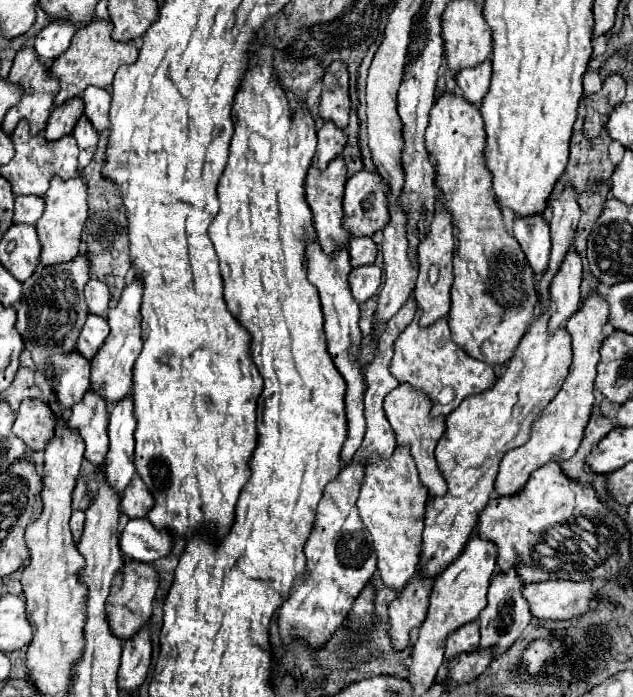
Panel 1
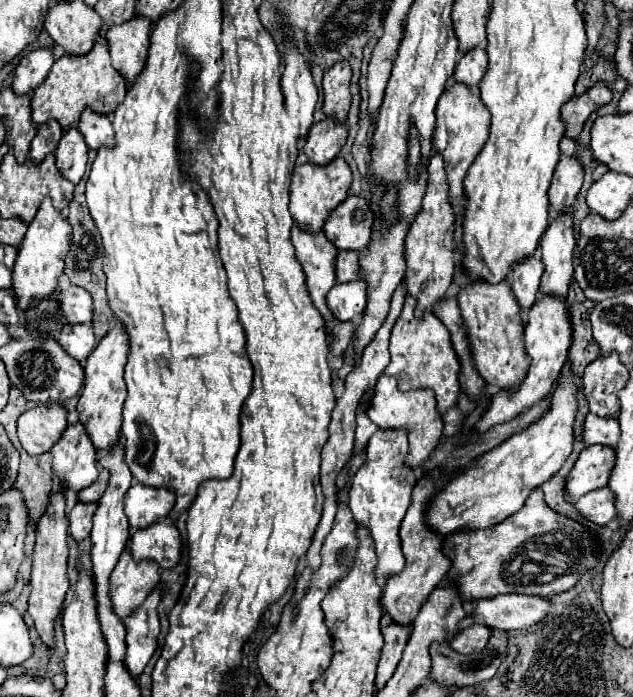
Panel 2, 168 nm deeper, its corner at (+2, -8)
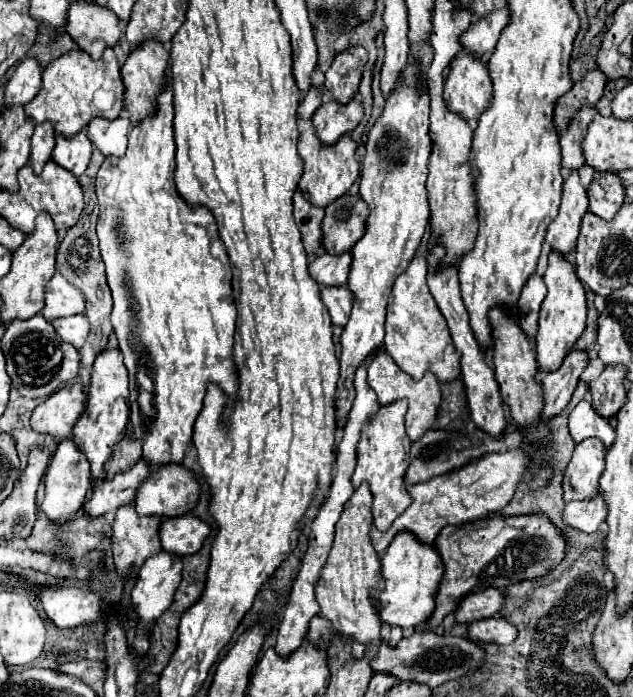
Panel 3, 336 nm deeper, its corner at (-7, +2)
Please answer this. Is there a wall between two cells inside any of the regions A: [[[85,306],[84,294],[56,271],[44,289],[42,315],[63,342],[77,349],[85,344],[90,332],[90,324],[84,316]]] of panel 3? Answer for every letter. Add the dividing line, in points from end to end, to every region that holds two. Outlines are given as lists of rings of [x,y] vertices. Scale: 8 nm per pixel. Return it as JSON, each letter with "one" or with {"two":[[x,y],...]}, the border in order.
{"A":{"two":[[83,313],[55,317],[49,320]]}}

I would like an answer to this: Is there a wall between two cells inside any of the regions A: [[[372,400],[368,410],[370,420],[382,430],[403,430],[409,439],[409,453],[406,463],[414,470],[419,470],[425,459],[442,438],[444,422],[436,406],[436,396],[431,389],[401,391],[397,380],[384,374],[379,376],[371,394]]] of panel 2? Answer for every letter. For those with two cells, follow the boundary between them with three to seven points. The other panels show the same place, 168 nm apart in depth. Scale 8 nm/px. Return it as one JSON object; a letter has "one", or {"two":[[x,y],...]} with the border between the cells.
{"A":"one"}

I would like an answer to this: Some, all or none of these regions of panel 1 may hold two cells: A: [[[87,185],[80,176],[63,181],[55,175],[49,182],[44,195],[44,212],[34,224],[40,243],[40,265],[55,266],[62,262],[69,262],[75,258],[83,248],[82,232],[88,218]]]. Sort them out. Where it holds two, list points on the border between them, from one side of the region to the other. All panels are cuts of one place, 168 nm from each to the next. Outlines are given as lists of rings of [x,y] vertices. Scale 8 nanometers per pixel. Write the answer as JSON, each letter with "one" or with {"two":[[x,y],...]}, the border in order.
{"A":"one"}

